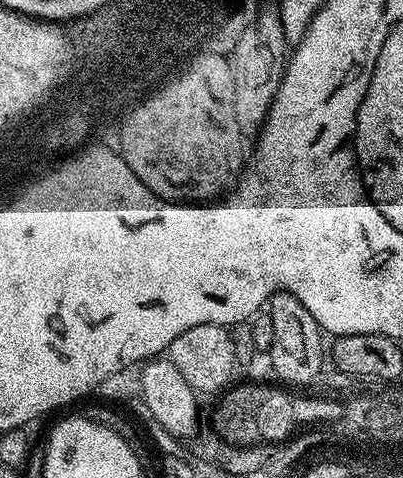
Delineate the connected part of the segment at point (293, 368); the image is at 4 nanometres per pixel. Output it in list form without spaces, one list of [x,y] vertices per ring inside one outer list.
[[[289,293],[273,294],[267,304],[272,320],[272,348],[267,358],[274,374],[284,385],[301,388],[311,383],[321,372],[323,364],[323,331],[314,317]]]

